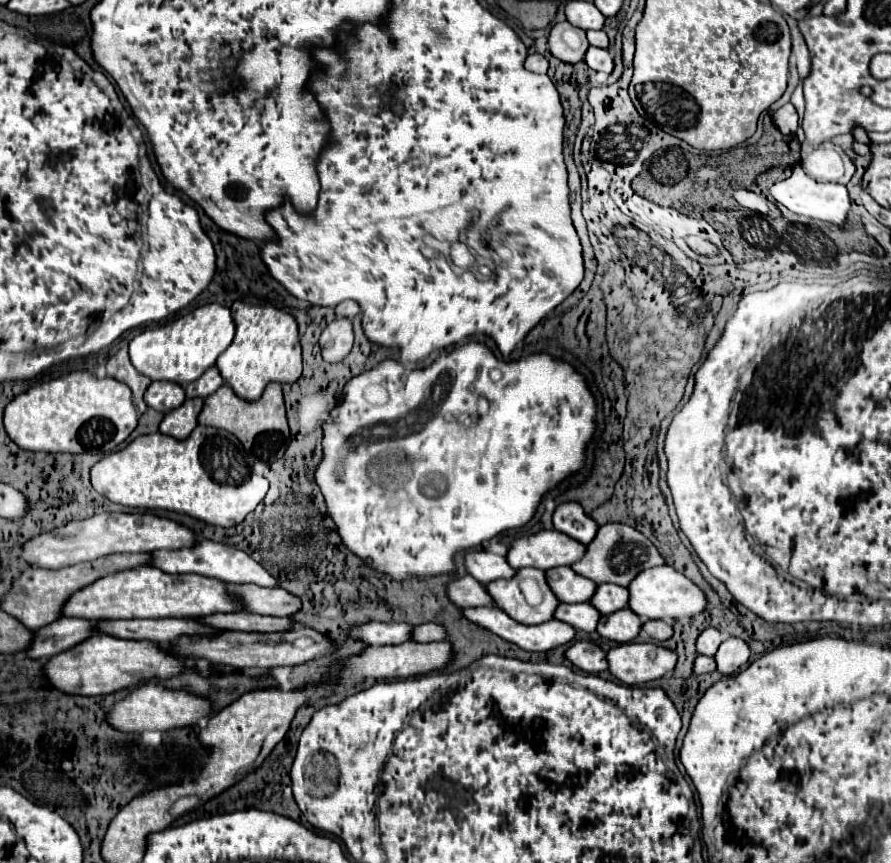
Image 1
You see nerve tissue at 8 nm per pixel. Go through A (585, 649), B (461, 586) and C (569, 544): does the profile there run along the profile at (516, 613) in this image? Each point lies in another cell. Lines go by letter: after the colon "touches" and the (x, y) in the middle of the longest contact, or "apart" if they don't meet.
A: apart
B: touches (488, 594)
C: touches (532, 567)

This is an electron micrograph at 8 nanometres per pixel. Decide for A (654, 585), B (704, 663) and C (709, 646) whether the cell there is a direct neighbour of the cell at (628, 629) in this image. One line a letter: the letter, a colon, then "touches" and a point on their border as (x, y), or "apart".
A: touches (635, 614)
B: apart
C: apart

